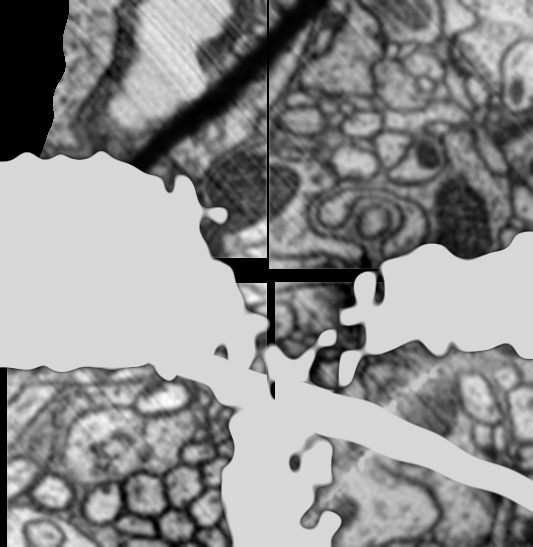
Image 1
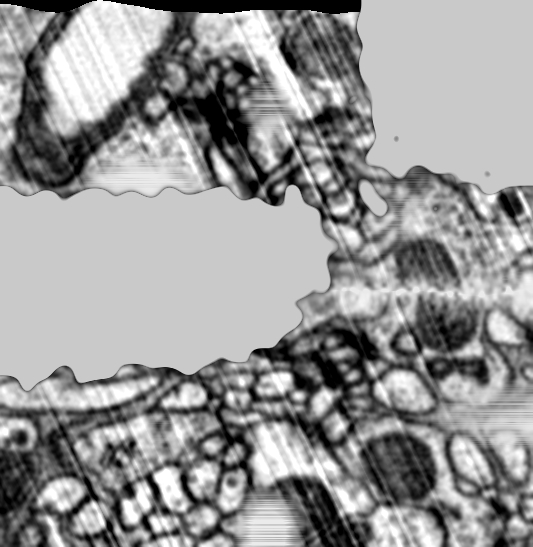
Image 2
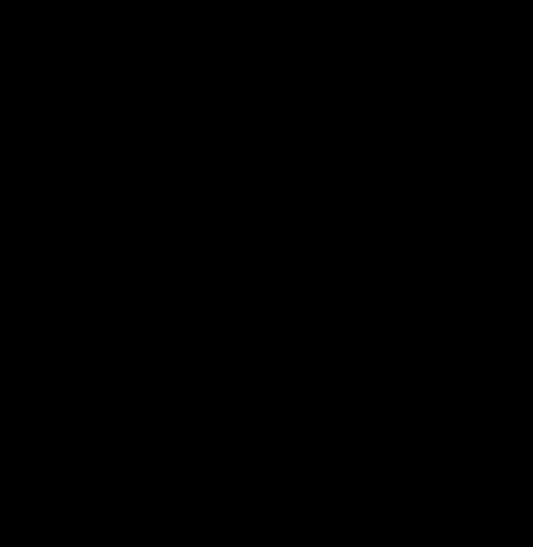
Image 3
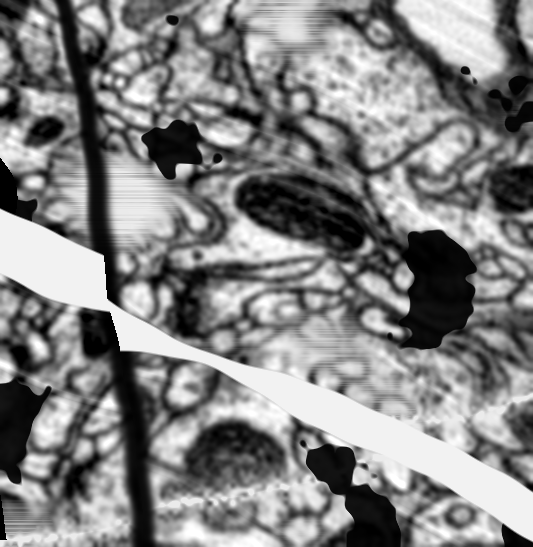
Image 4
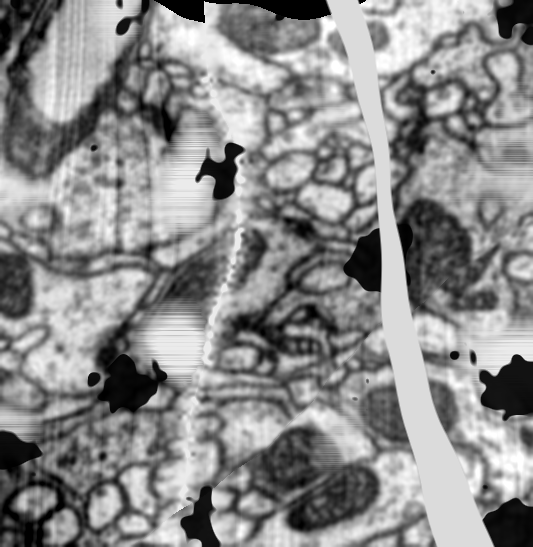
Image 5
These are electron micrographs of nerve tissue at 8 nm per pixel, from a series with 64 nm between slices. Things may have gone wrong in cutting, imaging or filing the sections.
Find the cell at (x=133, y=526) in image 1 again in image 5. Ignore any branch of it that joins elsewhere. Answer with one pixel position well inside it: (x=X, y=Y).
(x=130, y=524)

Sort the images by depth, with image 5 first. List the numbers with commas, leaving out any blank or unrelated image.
5, 2, 4, 1

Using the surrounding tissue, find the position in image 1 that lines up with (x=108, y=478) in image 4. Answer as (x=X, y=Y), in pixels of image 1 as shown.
(x=469, y=494)

